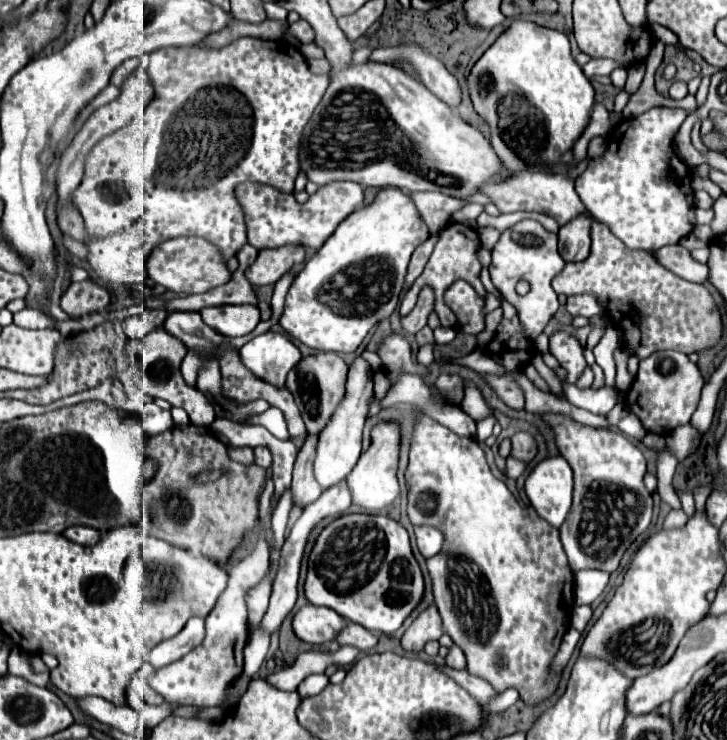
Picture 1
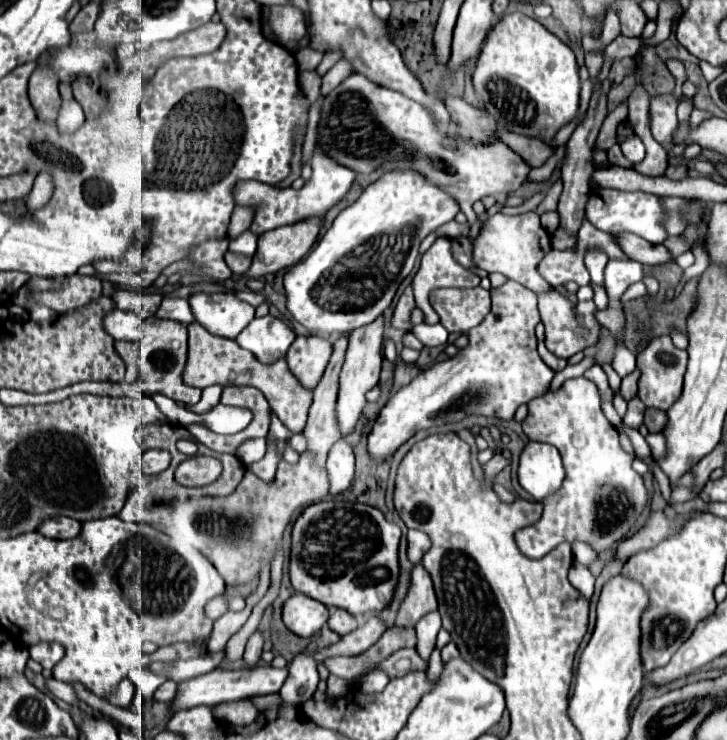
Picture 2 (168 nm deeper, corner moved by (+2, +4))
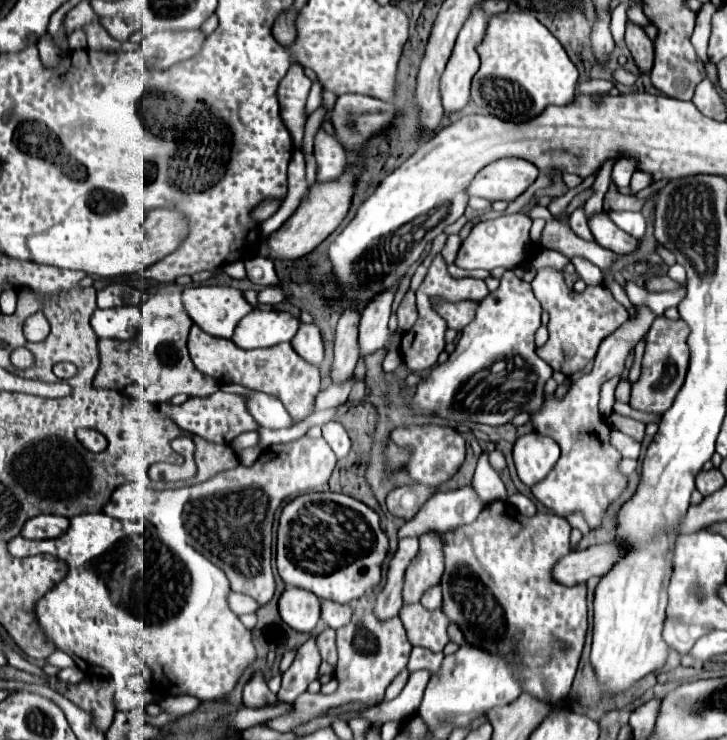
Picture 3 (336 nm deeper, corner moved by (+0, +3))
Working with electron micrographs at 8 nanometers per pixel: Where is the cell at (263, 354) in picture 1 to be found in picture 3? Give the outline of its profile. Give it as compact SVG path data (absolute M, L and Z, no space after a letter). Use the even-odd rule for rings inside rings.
M258 309L242 317L236 325L232 341L242 349L258 349L272 347L282 341L290 341L298 331L300 321L288 311L276 309Z

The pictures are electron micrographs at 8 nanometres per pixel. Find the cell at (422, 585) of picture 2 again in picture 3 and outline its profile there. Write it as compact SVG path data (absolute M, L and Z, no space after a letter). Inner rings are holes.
M428 531L418 537L420 549L406 569L404 603L420 601L422 593L440 583L444 573L444 543L438 531Z

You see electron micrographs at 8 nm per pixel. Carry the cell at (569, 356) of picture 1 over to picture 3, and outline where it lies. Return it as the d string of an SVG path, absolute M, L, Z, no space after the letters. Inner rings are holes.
M554 267L538 269L532 281L532 289L536 299L542 303L542 309L550 313L550 337L536 353L554 371L564 373L566 377L582 371L594 359L602 339L606 339L610 331L614 331L618 325L622 325L622 321L628 319L626 307L612 297L610 289L606 289L604 285L588 285L582 293L576 293L568 289L568 285L564 283L564 275Z

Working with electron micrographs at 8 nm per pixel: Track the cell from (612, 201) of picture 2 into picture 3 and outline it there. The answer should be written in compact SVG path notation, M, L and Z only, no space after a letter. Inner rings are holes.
M614 211L610 213L610 219L626 233L632 233L632 237L640 239L644 235L644 217L640 213L632 211Z

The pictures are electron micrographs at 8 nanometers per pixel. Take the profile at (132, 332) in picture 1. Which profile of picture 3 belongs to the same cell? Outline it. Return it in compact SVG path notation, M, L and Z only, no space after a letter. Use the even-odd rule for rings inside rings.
M132 305L96 309L90 319L94 333L102 339L132 339L138 331L138 323L140 309Z

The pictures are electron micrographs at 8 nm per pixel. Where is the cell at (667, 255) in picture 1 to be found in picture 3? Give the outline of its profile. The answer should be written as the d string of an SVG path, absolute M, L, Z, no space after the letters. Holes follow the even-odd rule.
M606 211L590 215L588 227L590 227L596 243L600 243L604 249L610 249L614 253L632 253L638 247L638 241L634 237L630 237L628 233L622 233L622 229L618 229L612 223L612 219L608 217Z

